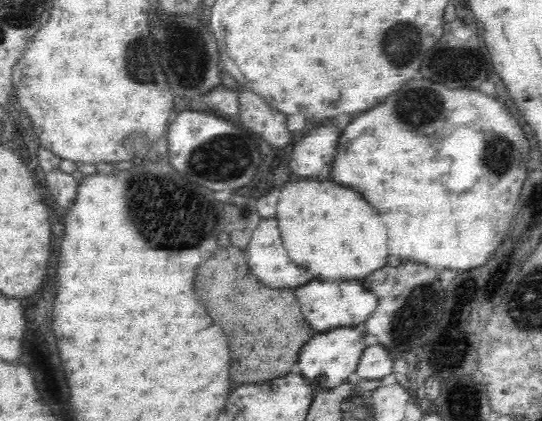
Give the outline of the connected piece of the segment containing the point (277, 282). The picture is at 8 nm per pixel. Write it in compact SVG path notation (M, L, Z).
M276 218L261 220L247 246L251 272L271 288L297 288L313 281L314 276L289 258L279 234Z

